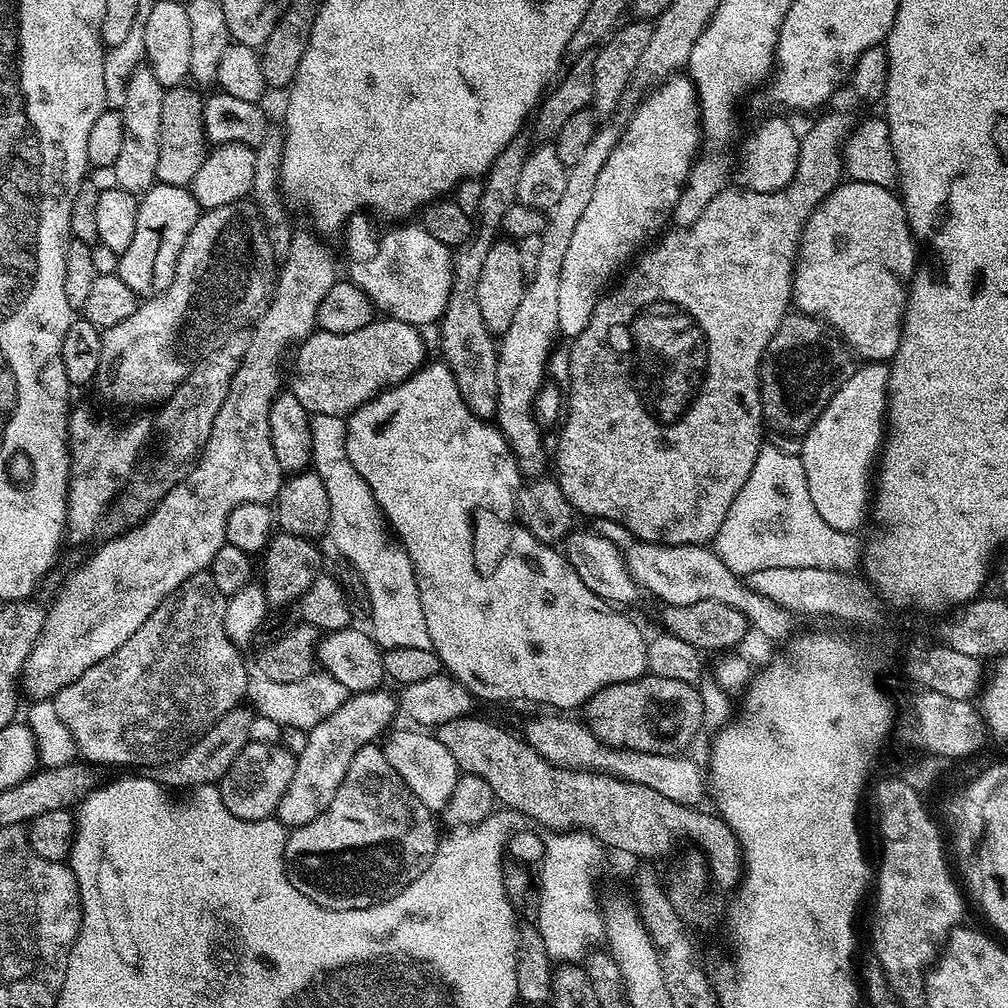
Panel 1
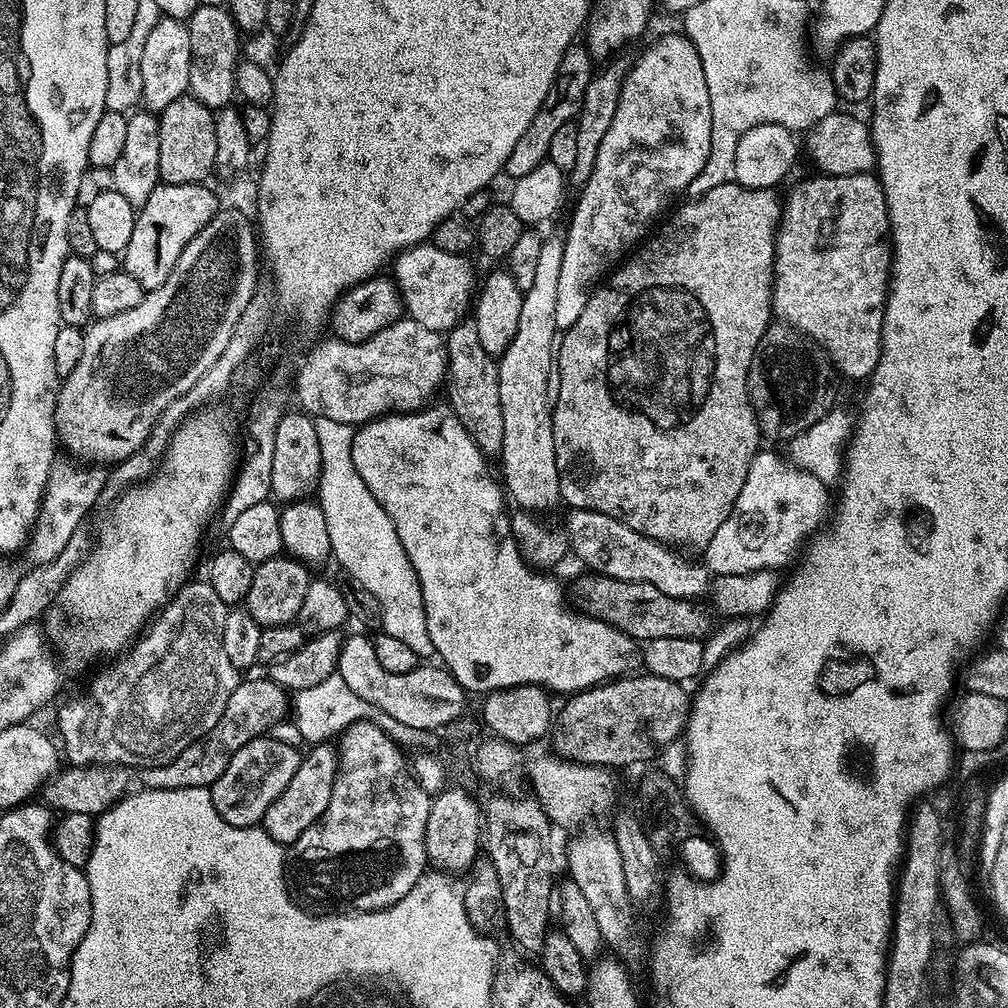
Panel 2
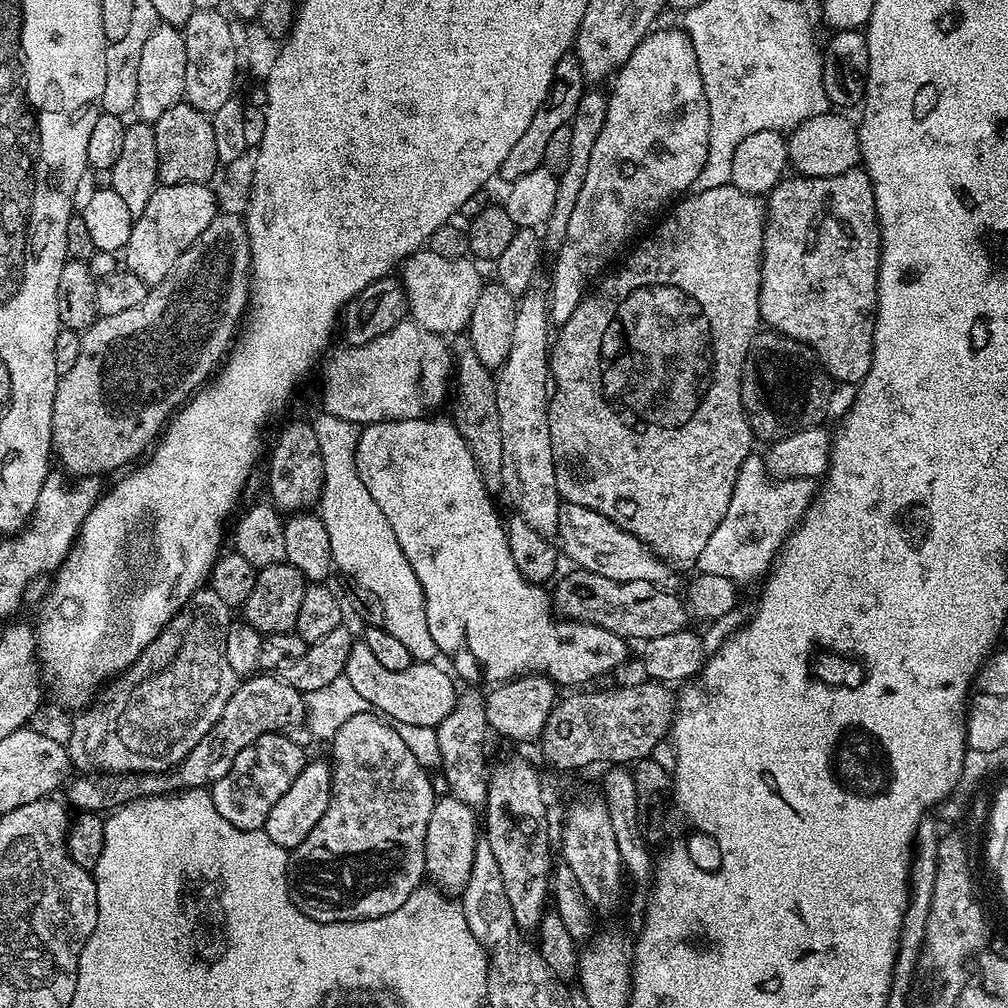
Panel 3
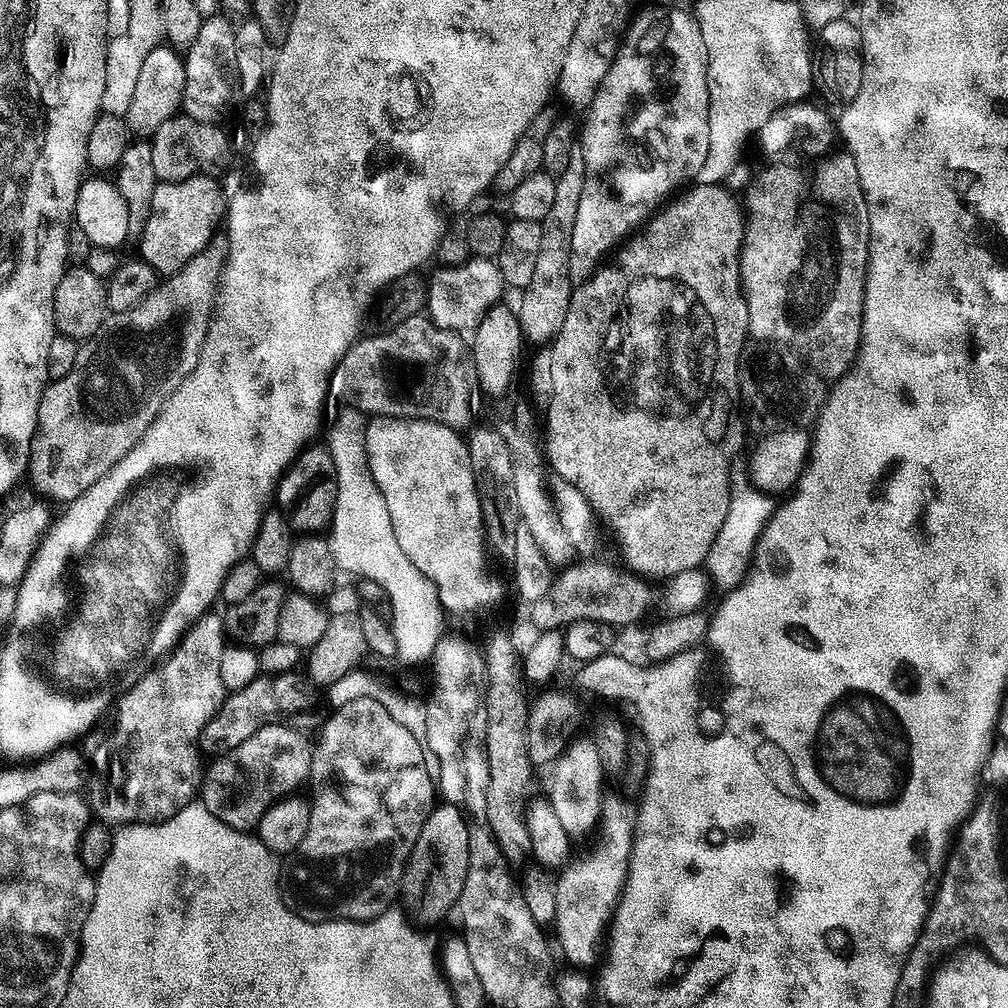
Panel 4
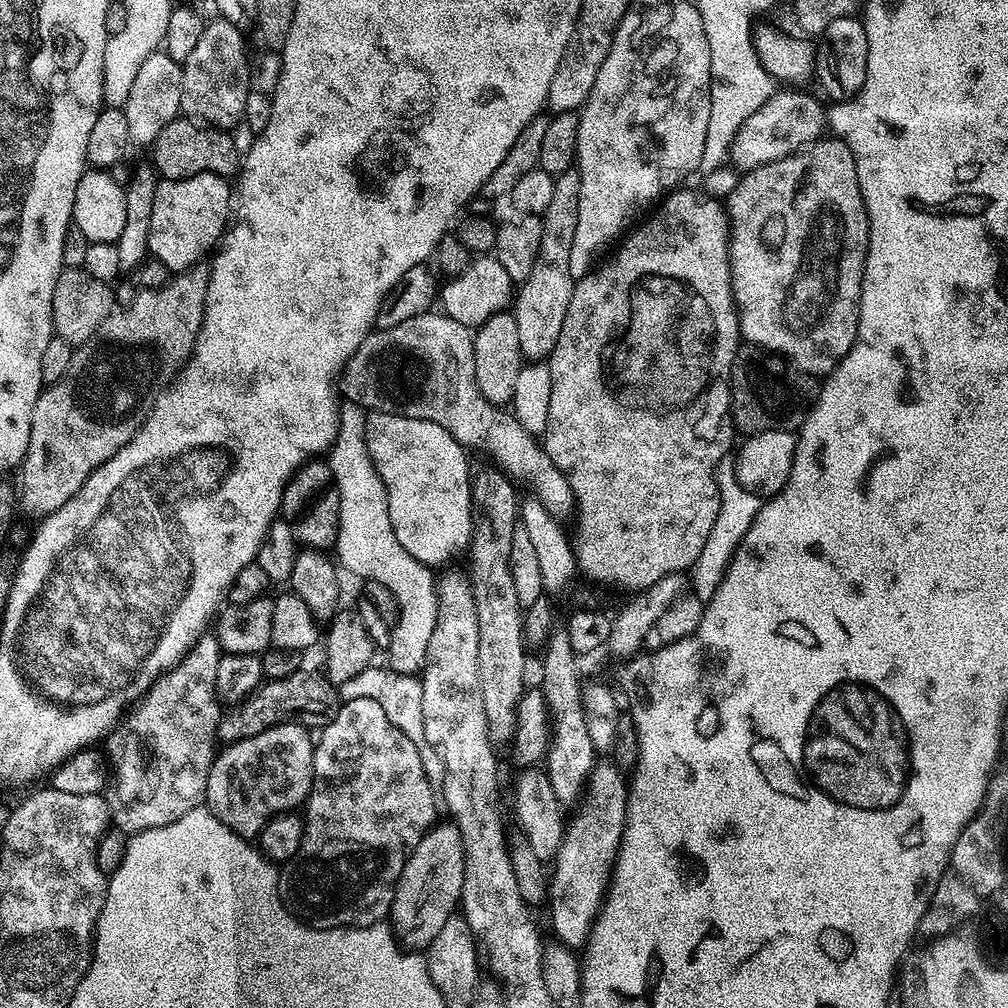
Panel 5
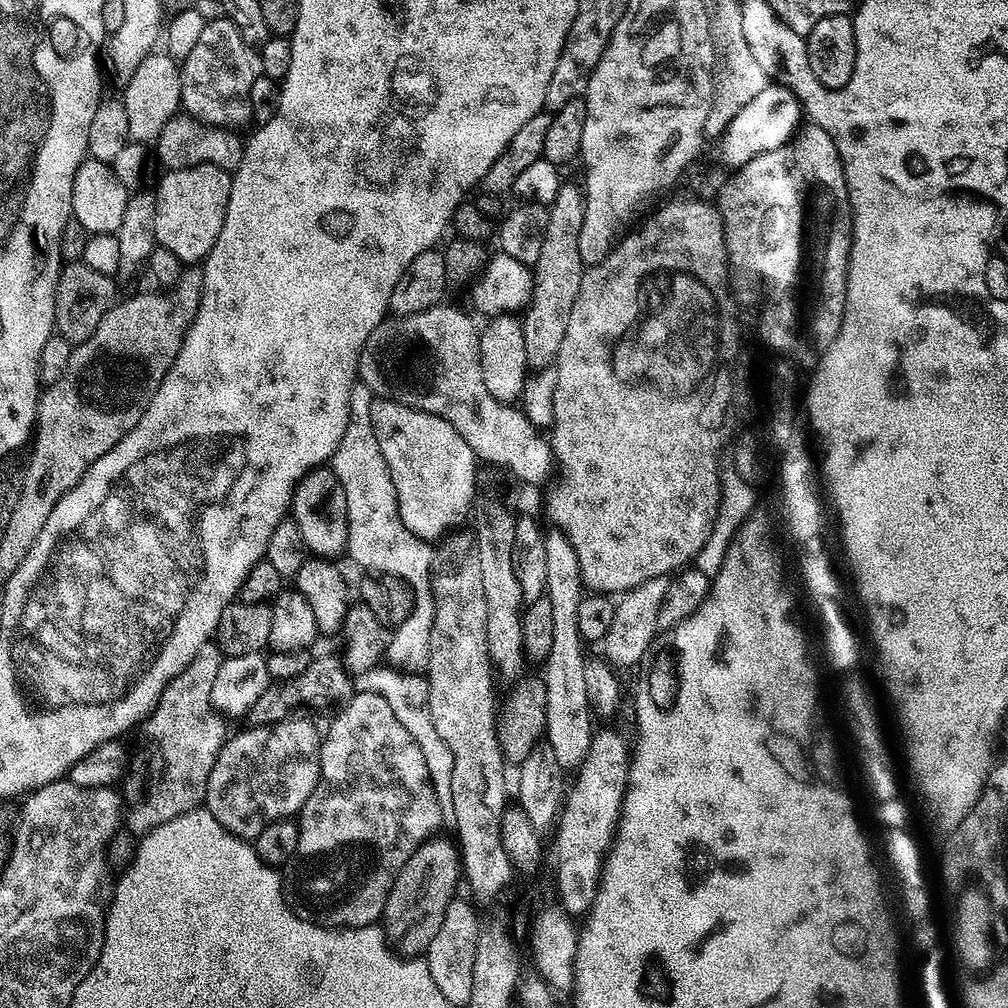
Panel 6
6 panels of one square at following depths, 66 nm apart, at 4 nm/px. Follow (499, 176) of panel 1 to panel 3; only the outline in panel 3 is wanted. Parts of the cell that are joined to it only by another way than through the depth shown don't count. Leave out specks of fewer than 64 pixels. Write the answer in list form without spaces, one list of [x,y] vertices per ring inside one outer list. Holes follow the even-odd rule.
[[[453,339],[450,349],[454,357],[454,392],[456,388],[454,423],[468,443],[468,449],[476,460],[476,469],[489,493],[496,494],[502,488],[502,426],[498,422],[498,407],[495,406],[496,380],[490,369],[480,361],[478,354],[474,354],[471,340]]]

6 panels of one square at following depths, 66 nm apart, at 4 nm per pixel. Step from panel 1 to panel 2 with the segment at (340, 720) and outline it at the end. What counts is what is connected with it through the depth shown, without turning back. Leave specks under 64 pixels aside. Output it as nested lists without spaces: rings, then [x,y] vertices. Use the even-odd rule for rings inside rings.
[[[328,742],[313,743],[308,748],[309,752],[305,751],[301,755],[298,770],[294,778],[290,778],[286,790],[282,790],[282,794],[278,794],[270,810],[266,810],[262,827],[281,846],[295,845],[296,840],[302,838],[302,834],[306,834],[309,826],[319,820],[326,806],[330,806],[330,794],[340,774],[340,752],[336,748],[332,749],[332,746]]]

